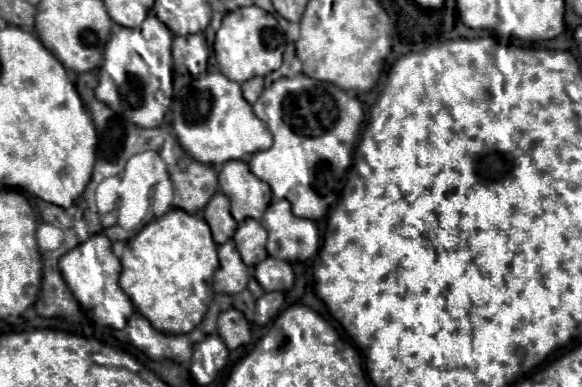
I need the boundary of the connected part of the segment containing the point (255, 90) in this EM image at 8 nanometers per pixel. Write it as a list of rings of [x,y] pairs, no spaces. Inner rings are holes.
[[[252,78],[252,80],[248,80],[248,82],[242,84],[244,98],[246,98],[250,104],[254,104],[254,102],[258,100],[258,96],[262,94],[262,90],[264,90],[264,78]]]

